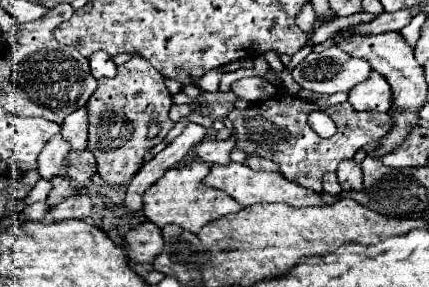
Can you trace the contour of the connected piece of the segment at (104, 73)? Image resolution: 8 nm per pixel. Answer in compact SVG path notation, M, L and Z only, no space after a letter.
M97 51L89 57L89 63L91 63L91 75L95 79L101 79L101 77L113 77L117 73L117 65L113 63L111 55L103 53L103 51Z

